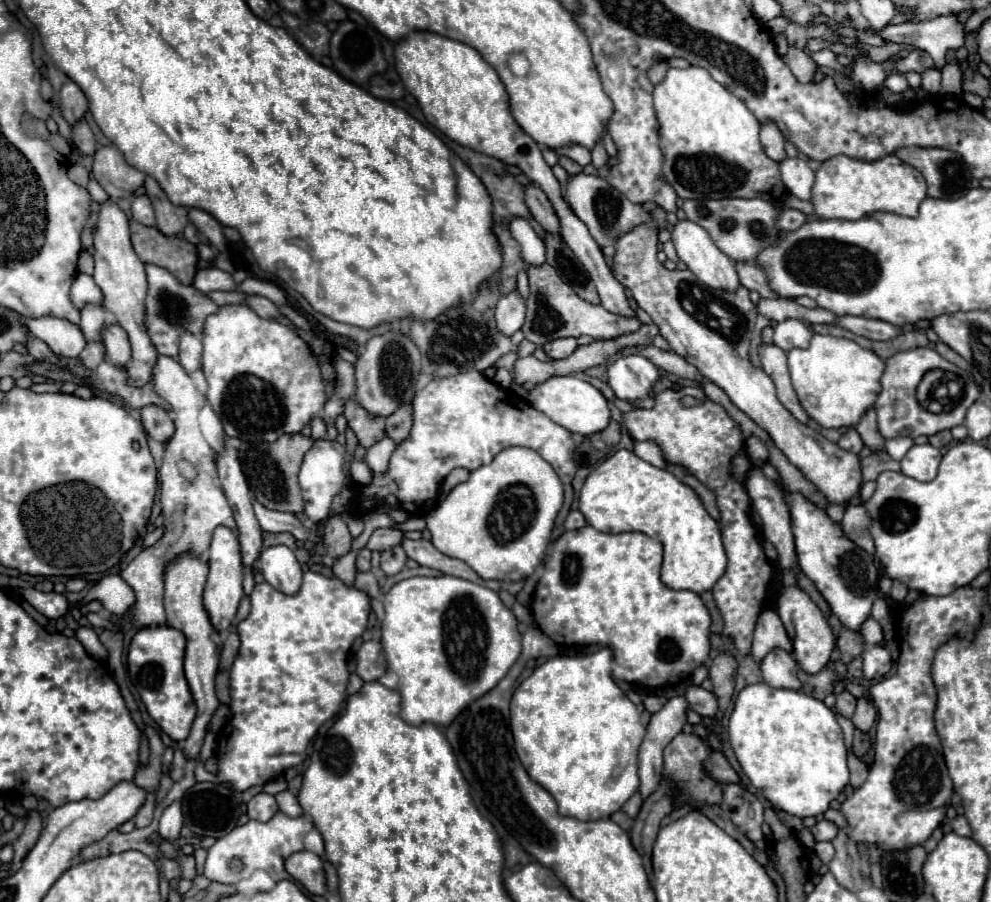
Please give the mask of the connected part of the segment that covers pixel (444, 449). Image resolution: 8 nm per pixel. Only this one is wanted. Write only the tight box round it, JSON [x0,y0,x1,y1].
[357,371,577,517]

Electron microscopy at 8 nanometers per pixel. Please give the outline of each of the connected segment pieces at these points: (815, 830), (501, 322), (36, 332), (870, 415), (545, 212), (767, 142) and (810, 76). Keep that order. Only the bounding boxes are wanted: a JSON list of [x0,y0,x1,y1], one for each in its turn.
[[811,819,839,841],[495,291,525,337],[25,315,87,359],[855,409,885,453],[525,185,561,235],[761,123,787,163],[783,47,817,83]]

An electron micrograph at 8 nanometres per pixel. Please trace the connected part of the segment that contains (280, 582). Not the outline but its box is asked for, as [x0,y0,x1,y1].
[259,545,301,595]

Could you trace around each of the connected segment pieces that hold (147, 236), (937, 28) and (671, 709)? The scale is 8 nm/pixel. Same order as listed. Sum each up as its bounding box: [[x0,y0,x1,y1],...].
[[131,221,197,285],[879,15,965,69],[639,695,689,797]]

